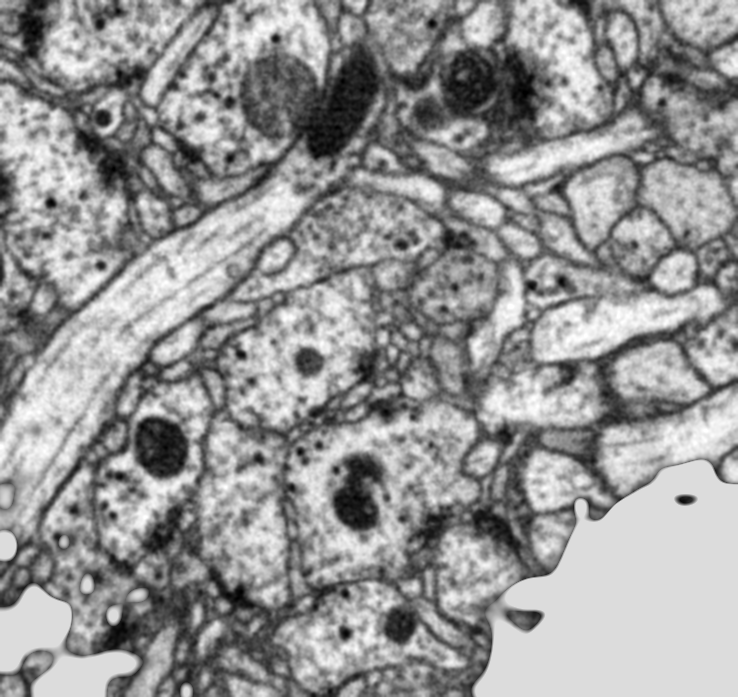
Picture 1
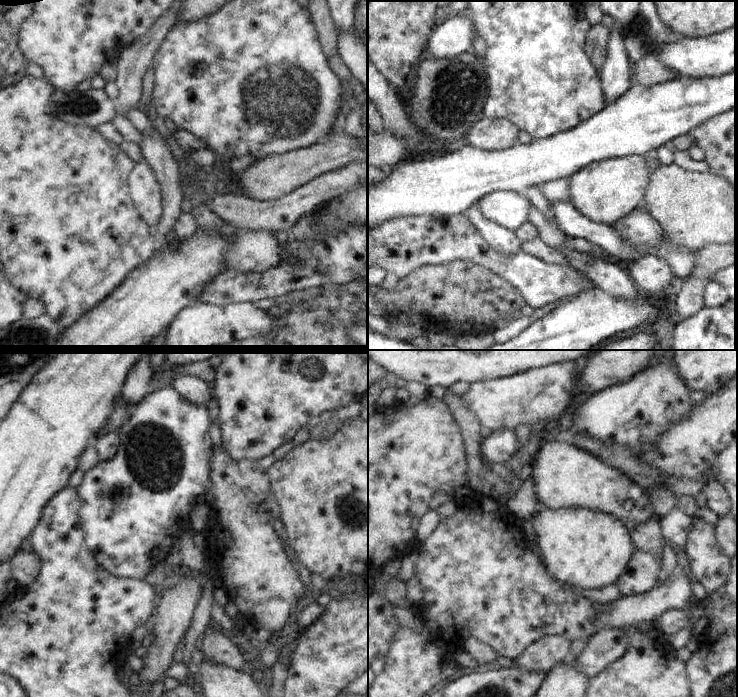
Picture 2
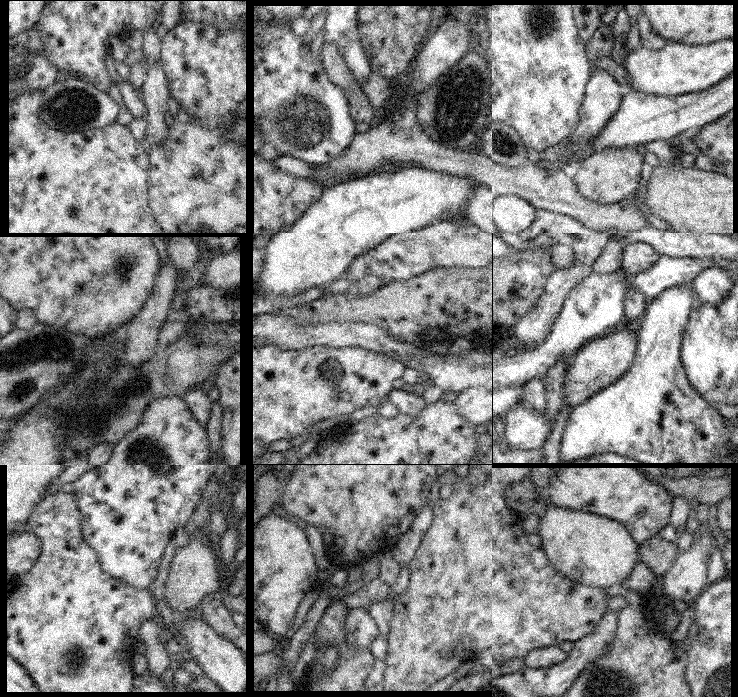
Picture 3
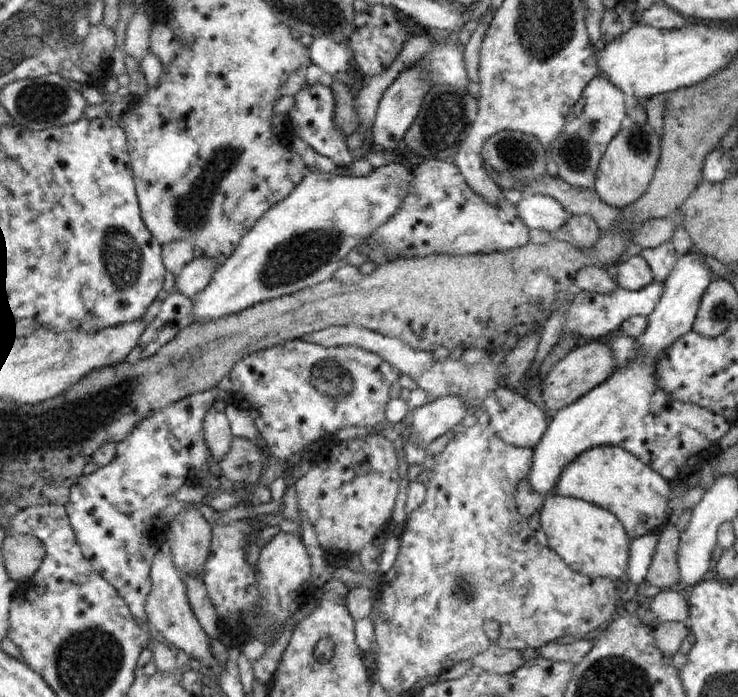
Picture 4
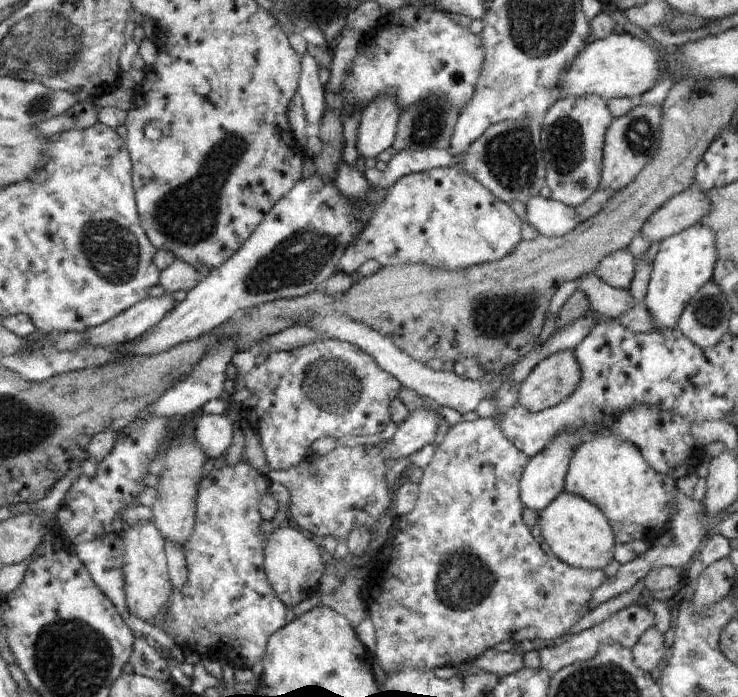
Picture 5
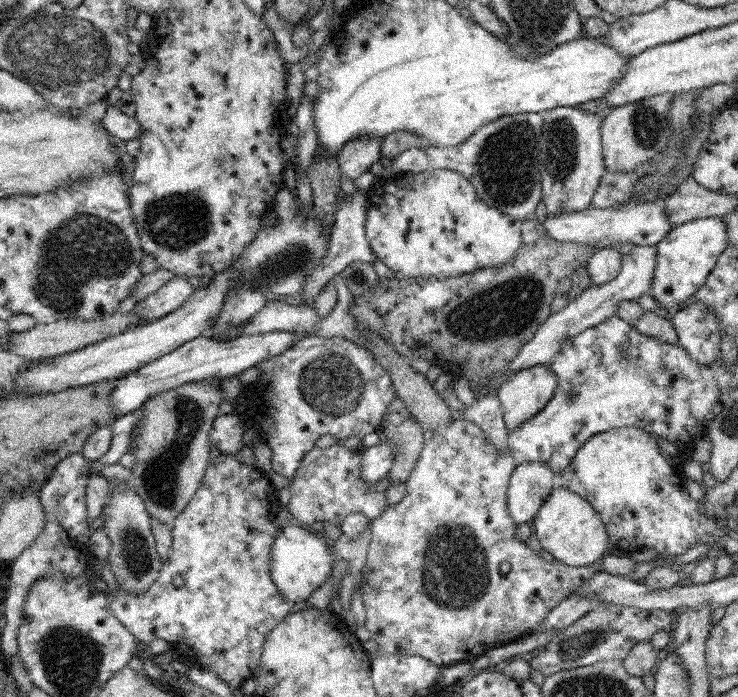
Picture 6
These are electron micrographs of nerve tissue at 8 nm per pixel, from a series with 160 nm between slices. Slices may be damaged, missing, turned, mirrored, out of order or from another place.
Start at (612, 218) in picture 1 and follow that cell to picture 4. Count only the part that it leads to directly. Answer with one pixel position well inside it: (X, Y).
(627, 169)

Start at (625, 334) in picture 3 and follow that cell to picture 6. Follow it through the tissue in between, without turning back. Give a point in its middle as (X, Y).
(524, 396)

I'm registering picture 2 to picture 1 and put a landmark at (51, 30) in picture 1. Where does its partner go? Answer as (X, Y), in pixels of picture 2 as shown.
(51, 13)

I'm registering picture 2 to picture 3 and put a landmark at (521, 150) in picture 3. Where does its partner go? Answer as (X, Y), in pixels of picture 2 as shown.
(526, 148)

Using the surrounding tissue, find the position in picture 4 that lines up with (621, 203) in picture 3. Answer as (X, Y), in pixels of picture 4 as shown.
(638, 210)

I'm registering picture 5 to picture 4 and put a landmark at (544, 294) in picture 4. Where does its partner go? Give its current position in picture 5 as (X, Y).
(537, 294)

